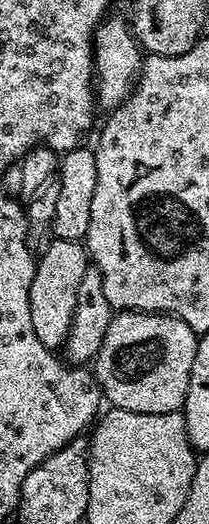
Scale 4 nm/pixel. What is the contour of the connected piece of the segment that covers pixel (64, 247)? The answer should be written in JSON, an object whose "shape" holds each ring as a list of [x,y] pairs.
{"shape":[[[54,238],[49,249],[38,256],[33,285],[29,289],[29,313],[33,317],[33,333],[37,333],[41,345],[59,349],[66,344],[77,305],[77,285],[81,285],[88,266],[89,256],[82,242]]]}

